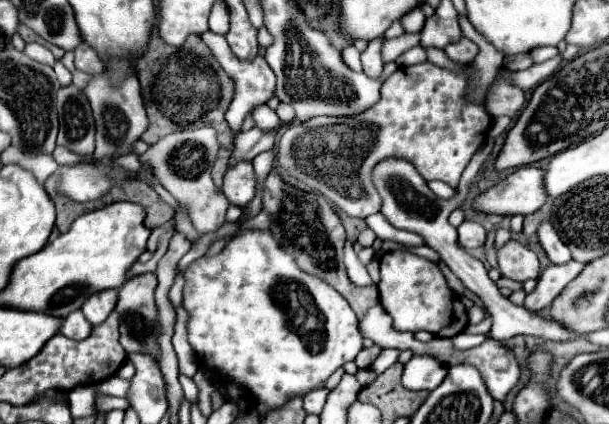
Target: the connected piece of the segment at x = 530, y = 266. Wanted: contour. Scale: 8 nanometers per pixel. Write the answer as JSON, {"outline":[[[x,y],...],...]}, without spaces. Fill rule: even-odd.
{"outline":[[[509,241],[499,251],[499,269],[501,269],[503,277],[509,277],[513,281],[537,279],[537,275],[541,271],[537,255],[517,241]]]}

